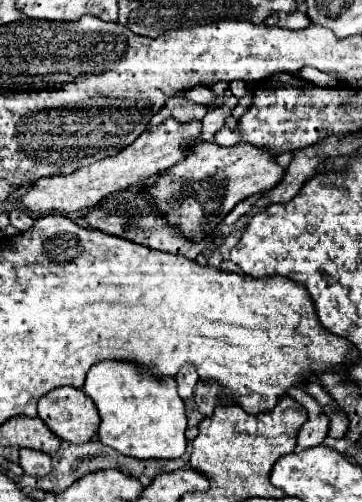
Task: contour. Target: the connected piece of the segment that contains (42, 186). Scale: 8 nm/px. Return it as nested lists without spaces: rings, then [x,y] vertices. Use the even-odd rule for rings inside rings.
[[[172,116],[168,120],[164,120],[164,124],[158,124],[156,128],[144,130],[130,146],[122,148],[118,154],[108,156],[104,160],[98,160],[90,166],[78,168],[72,174],[66,176],[46,176],[36,180],[36,184],[32,184],[18,200],[18,204],[28,210],[28,212],[38,212],[48,214],[48,212],[78,212],[84,208],[90,208],[94,204],[98,204],[104,196],[140,184],[144,180],[148,180],[152,174],[164,172],[168,168],[172,168],[172,164],[178,164],[180,160],[184,160],[184,156],[188,156],[188,152],[192,150],[194,144],[198,144],[198,136],[202,132],[202,122],[200,120],[190,120],[190,122],[178,122]]]

